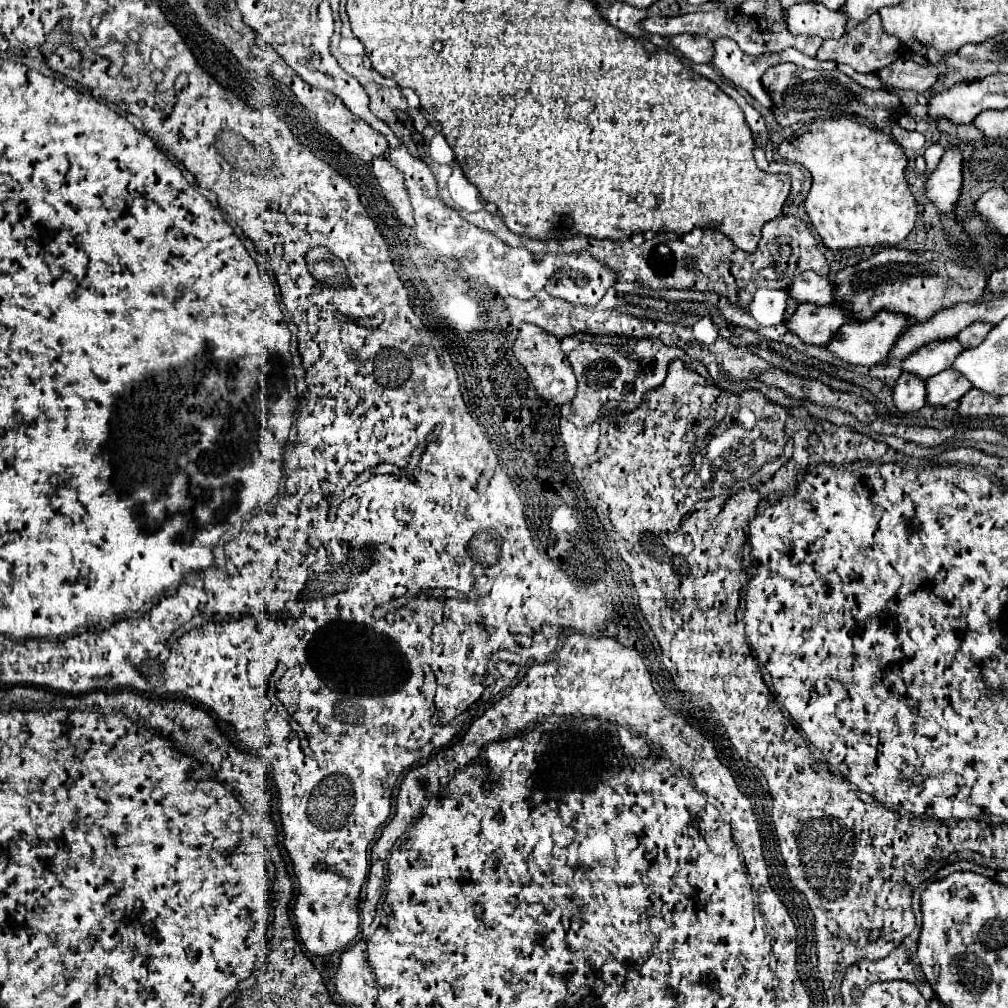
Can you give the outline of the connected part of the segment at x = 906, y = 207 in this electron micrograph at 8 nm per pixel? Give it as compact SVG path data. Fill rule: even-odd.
M850 118L816 120L808 126L806 134L796 136L794 140L784 140L778 148L778 154L784 160L802 164L806 170L810 170L812 188L806 196L804 208L814 230L830 250L858 246L896 246L912 232L918 218L918 204L906 180L908 158L902 146L898 146L888 134L858 124Z

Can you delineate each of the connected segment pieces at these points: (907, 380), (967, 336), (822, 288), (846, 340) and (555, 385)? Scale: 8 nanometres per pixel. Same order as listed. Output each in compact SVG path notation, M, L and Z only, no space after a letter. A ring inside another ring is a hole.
M902 372L894 386L894 406L900 412L916 412L926 404L926 386L924 380L916 378L914 374Z
M976 322L976 324L968 326L966 330L962 330L962 332L956 336L956 340L962 344L964 350L976 348L976 346L986 338L986 334L990 332L990 328L992 328L992 324L980 324L980 322Z
M814 272L798 274L794 282L788 286L788 292L798 304L812 302L816 306L824 306L824 304L834 302L834 286L830 278L818 276Z
M878 312L876 318L870 322L846 322L834 336L832 342L828 342L828 350L838 356L844 364L860 364L860 366L874 366L882 364L884 358L888 356L892 342L898 338L898 334L908 326L908 318L904 314L894 314L894 312Z
M522 324L518 340L514 344L514 356L528 372L528 376L530 376L530 380L532 380L532 384L542 400L552 402L556 406L562 406L574 398L576 378L572 374L572 366L570 366L568 358L564 356L564 352L560 350L560 342L552 334L548 334L546 330L533 324ZM524 362L528 362L528 364L524 364Z

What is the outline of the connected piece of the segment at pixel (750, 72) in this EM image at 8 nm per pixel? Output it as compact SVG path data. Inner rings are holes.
M716 38L716 40L714 40L714 56L712 56L712 62L710 62L710 64L712 64L714 68L718 68L718 70L722 72L722 76L728 78L732 84L744 88L750 96L754 96L762 106L772 108L772 102L764 102L764 88L762 88L760 78L762 78L762 74L764 74L770 66L776 66L776 64L780 64L780 62L794 62L794 64L804 66L804 68L810 68L810 70L840 70L842 74L846 74L846 76L852 78L854 82L866 86L866 84L864 84L864 74L854 72L850 66L842 66L842 64L834 64L834 62L818 62L816 58L808 58L808 56L804 56L802 52L794 50L794 48L788 48L788 50L784 50L784 52L780 52L780 54L748 56L748 54L744 54L744 52L740 50L740 46L738 46L734 40L730 40L730 38Z

